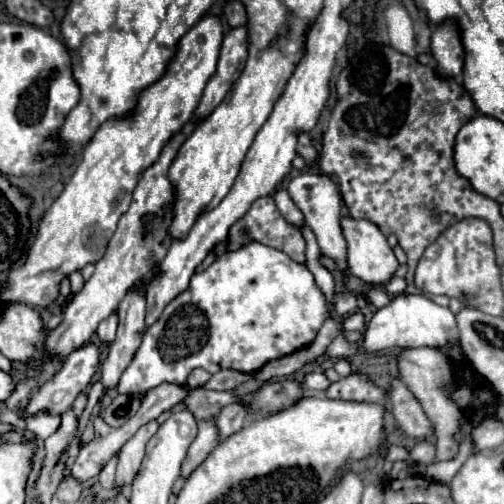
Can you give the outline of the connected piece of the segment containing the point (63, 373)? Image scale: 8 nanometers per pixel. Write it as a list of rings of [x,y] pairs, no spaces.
[[[84,344],[82,348],[74,350],[58,374],[46,380],[38,392],[30,398],[26,412],[38,412],[42,408],[50,408],[50,412],[64,414],[66,408],[72,406],[80,390],[88,386],[92,380],[98,364],[100,364],[102,350],[96,344]]]

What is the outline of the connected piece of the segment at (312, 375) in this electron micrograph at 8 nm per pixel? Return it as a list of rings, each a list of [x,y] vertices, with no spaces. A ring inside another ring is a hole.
[[[308,372],[308,374],[304,376],[304,384],[306,384],[308,388],[312,388],[312,390],[326,390],[326,388],[330,386],[328,378],[326,378],[322,372]]]

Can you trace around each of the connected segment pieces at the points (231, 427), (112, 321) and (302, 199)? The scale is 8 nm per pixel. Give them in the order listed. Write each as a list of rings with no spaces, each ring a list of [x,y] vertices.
[[[234,402],[234,404],[224,406],[222,412],[220,412],[218,418],[216,418],[216,424],[218,424],[218,428],[220,428],[222,440],[228,438],[230,434],[238,432],[238,430],[244,426],[246,418],[248,418],[248,404],[244,404],[244,402]]]
[[[110,314],[106,320],[102,320],[102,322],[98,324],[96,334],[98,334],[98,338],[100,338],[102,344],[110,344],[110,342],[114,340],[114,336],[116,336],[116,326],[118,326],[118,316],[116,316],[116,314]]]
[[[298,174],[288,184],[288,194],[292,196],[294,204],[302,210],[306,224],[314,232],[318,246],[324,256],[334,258],[338,262],[338,268],[346,268],[346,240],[342,236],[340,228],[340,190],[334,184],[334,180],[326,174]]]

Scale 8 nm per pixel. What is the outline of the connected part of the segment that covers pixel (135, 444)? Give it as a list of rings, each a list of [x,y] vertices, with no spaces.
[[[152,420],[148,424],[144,424],[120,450],[118,454],[118,470],[116,470],[116,488],[112,492],[106,494],[106,498],[114,496],[114,492],[120,492],[124,484],[132,484],[134,480],[134,472],[138,472],[138,464],[142,462],[144,450],[146,450],[146,442],[150,440],[150,436],[154,436],[154,432],[158,430],[158,422]]]

